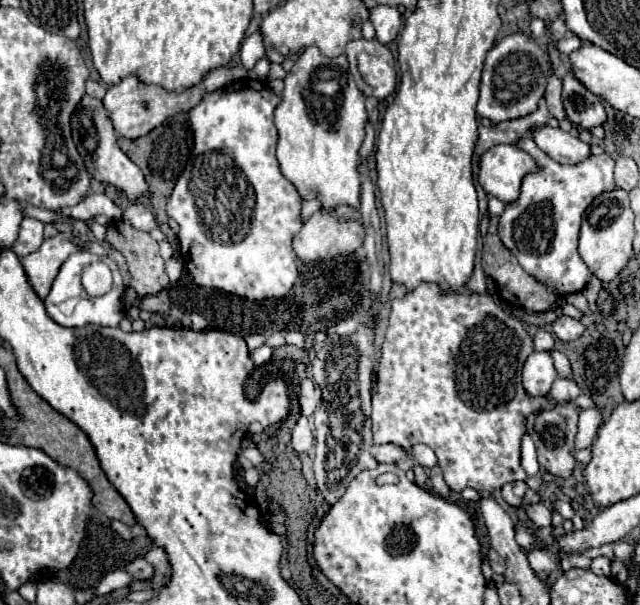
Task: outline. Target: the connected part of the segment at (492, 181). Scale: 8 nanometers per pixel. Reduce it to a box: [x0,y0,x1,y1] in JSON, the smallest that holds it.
[478,145,538,203]

